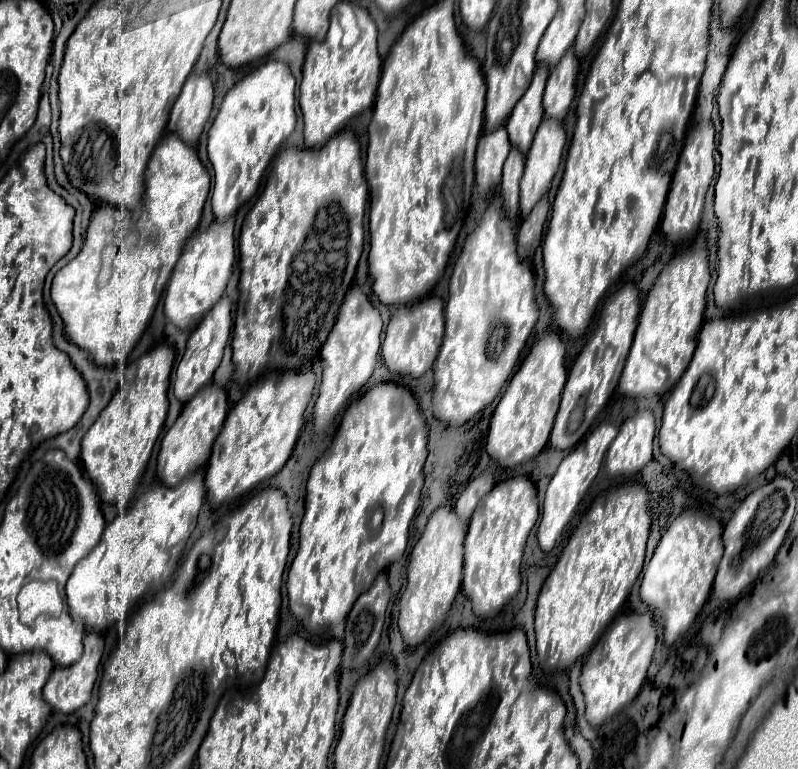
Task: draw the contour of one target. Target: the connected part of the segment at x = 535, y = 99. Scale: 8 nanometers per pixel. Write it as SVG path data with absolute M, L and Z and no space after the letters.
M538 65L526 95L516 103L514 111L510 113L510 117L506 121L510 143L514 147L518 147L522 153L526 153L530 149L530 139L534 139L534 131L538 129L538 123L544 115L542 91L544 91L546 75L548 75L548 67Z

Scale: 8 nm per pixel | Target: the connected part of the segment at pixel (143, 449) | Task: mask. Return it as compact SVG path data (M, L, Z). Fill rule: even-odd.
M162 343L144 353L136 361L136 367L126 367L112 401L82 437L80 459L86 475L96 483L102 501L128 505L166 419L172 365L174 349L168 343Z

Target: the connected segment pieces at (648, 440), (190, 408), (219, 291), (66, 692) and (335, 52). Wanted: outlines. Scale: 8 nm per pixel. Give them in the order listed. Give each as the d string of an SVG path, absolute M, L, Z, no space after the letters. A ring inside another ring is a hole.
M640 409L636 417L622 423L616 439L606 453L606 469L612 475L634 475L652 459L654 417Z
M214 383L202 387L194 399L190 399L176 423L170 427L170 431L164 435L160 443L160 453L158 453L158 479L164 485L178 485L190 471L196 471L198 467L206 465L210 457L210 449L214 439L218 437L222 423L228 413L228 401L226 401L226 391Z
M234 219L212 221L206 231L196 231L184 245L182 255L172 271L164 297L164 315L180 329L192 329L202 315L224 295L234 265Z
M96 631L84 637L84 655L70 667L54 667L46 681L44 695L54 711L72 713L90 701L90 691L98 677L98 665L104 653L104 639Z
M354 5L354 13L358 17L358 25L362 33L352 49L348 51L336 49L336 43L332 41L310 41L308 45L302 83L300 83L300 109L304 117L306 147L314 147L314 149L322 147L322 143L326 143L334 133L338 133L348 119L362 113L374 103L376 87L380 81L380 67L382 67L376 49L378 29L366 9Z

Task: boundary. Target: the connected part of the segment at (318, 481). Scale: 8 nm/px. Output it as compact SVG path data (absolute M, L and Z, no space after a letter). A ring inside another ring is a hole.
M392 382L379 383L346 409L330 447L318 457L306 483L306 513L300 523L300 547L290 565L286 583L290 613L298 621L306 621L312 607L320 605L324 597L330 597L330 625L344 621L350 607L358 595L370 587L372 579L404 555L410 523L418 509L420 489L424 485L422 467L428 455L426 441L428 427L418 407L418 399L403 386ZM376 509L382 509L384 517L380 527L372 531L370 519Z

